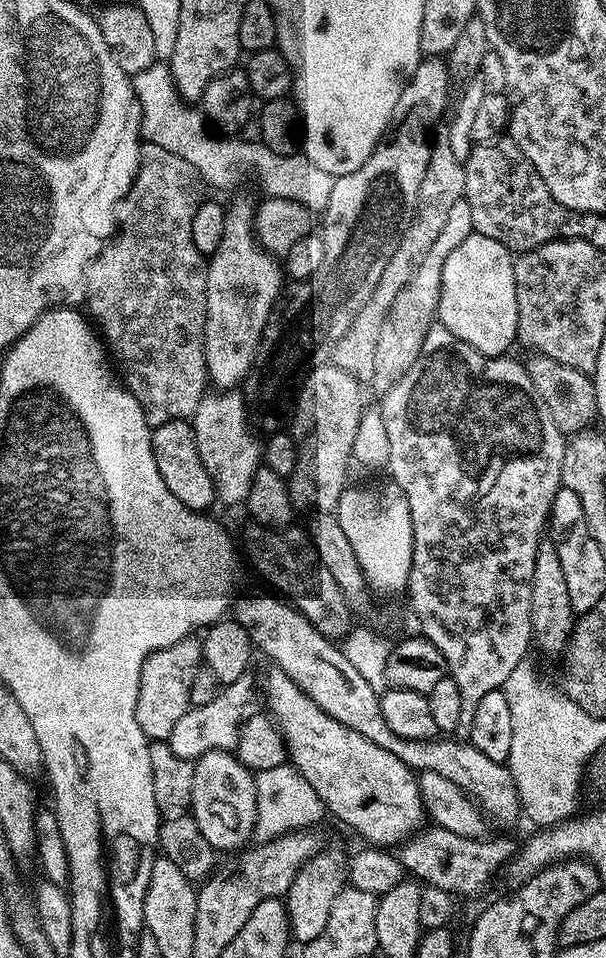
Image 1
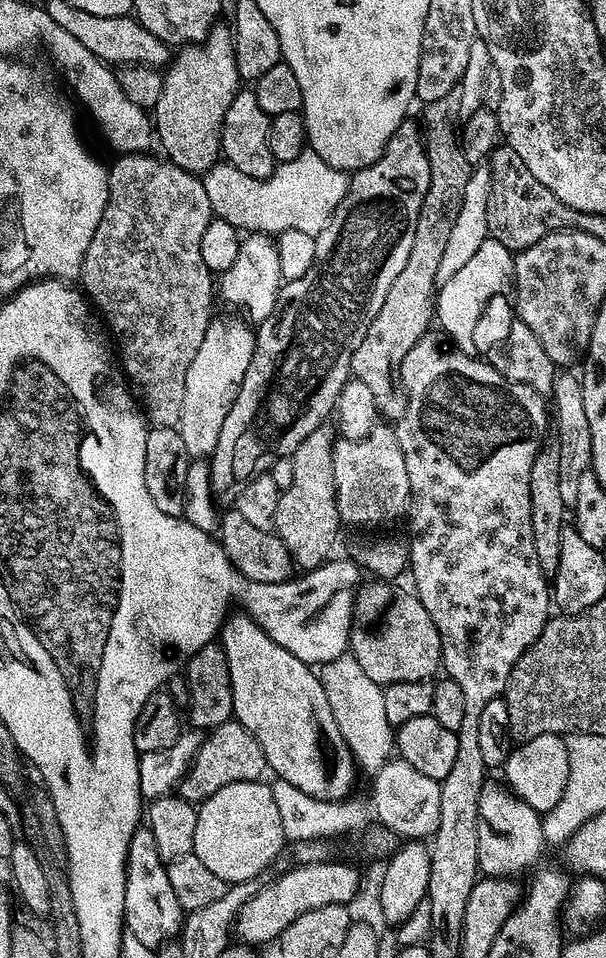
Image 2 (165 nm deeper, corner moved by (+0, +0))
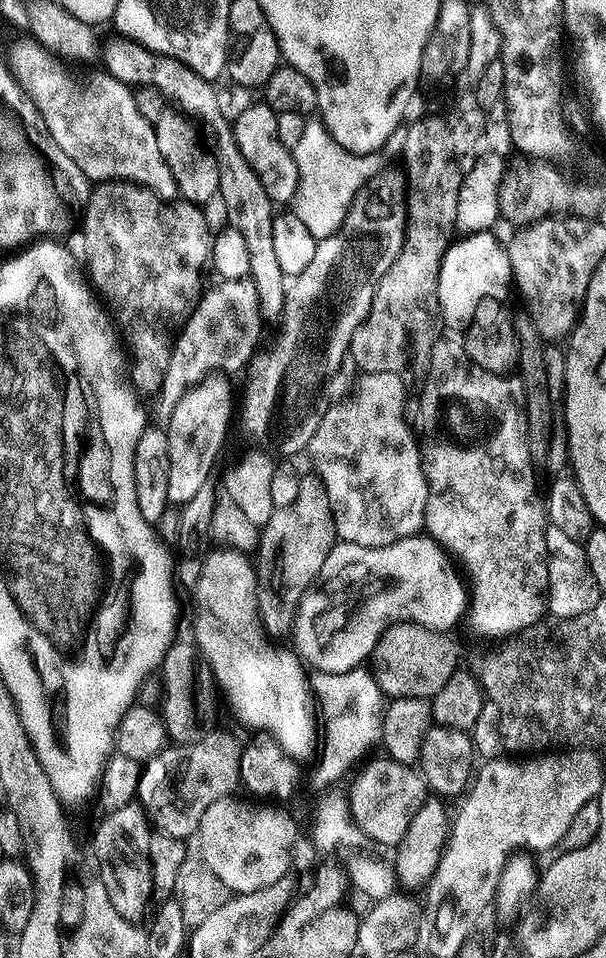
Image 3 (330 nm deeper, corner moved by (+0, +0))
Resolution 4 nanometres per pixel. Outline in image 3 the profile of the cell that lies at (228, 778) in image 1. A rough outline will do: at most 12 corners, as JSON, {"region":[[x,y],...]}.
{"region":[[218,798],[194,825],[229,893],[289,875],[296,824],[272,802]]}

